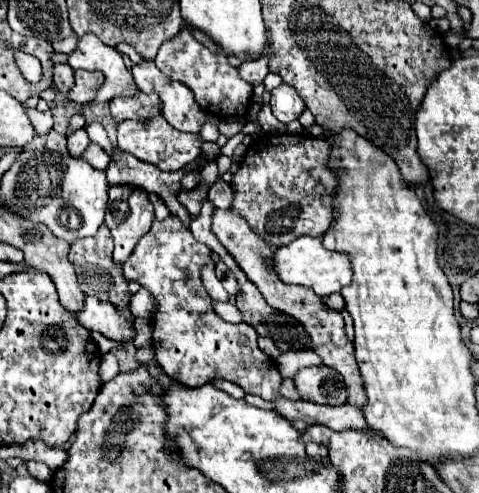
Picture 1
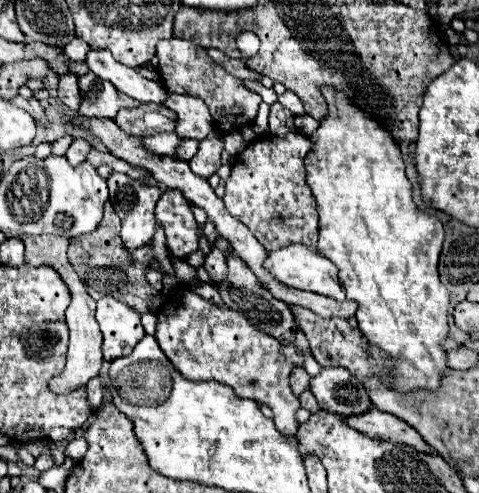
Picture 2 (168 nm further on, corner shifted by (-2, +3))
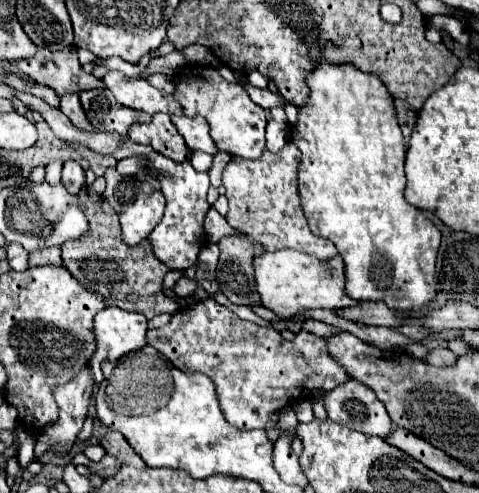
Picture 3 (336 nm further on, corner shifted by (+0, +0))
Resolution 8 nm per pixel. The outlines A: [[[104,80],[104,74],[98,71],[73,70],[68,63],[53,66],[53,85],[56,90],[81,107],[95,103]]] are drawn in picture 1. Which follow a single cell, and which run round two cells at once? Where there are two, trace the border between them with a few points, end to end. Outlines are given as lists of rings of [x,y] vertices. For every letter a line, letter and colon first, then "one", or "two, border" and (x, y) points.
A: two, border (73, 70), (74, 82), (68, 97)

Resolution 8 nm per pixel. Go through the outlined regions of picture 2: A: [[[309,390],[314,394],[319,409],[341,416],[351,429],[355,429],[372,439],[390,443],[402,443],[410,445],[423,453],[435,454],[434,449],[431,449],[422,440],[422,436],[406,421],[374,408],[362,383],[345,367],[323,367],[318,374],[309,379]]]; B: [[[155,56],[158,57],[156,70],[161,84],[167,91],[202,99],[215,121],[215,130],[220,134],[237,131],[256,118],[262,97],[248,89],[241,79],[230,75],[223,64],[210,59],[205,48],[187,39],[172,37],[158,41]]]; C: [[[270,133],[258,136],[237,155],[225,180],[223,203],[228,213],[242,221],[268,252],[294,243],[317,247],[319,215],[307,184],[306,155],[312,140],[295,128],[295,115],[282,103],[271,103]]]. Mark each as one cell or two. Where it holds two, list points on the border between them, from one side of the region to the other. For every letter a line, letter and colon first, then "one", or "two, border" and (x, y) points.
A: two, border (372, 406), (367, 411), (361, 412), (358, 415), (341, 416)
B: one
C: two, border (295, 129), (281, 136), (270, 133)

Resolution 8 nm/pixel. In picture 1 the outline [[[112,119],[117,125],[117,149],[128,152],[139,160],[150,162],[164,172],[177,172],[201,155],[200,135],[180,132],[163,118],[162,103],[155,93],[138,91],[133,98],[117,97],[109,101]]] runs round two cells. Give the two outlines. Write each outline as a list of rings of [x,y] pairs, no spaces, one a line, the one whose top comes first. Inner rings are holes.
[[[138,91],[133,98],[117,97],[109,101],[112,119],[117,124],[126,120],[148,120],[162,115],[162,103],[155,93]]]
[[[163,115],[148,120],[126,120],[117,124],[117,149],[128,152],[139,160],[150,162],[164,172],[177,172],[201,155],[200,135],[180,132],[172,128]]]

